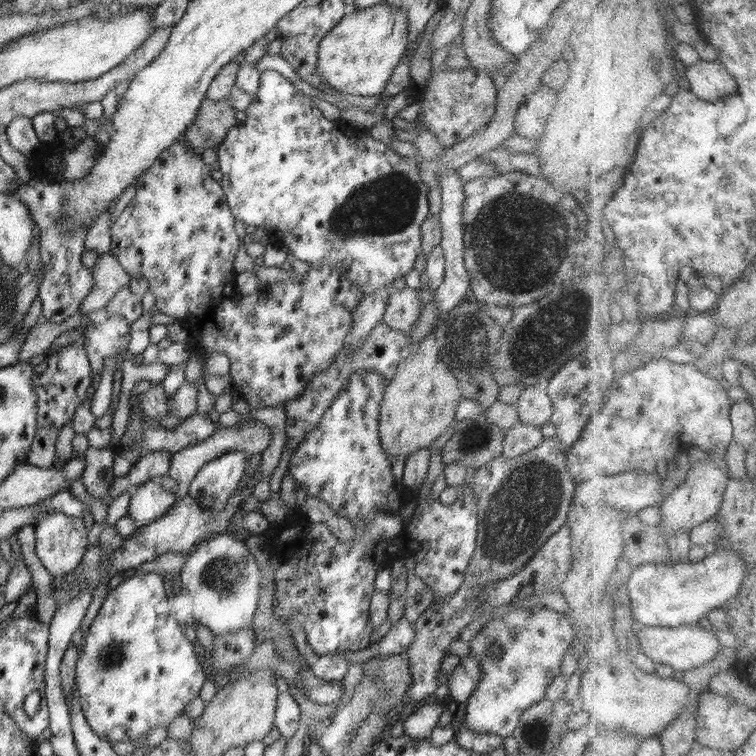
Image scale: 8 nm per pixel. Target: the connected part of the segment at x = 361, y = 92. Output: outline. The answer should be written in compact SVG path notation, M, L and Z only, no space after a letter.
M388 3L350 9L318 45L318 72L337 91L356 96L378 96L390 80L409 41L406 11Z

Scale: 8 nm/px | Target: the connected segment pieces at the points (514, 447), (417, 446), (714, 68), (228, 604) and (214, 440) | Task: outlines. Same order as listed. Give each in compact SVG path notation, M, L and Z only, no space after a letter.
M518 422L505 432L501 455L506 459L520 457L536 448L544 440L540 427L528 424L522 425Z
M434 334L426 336L417 345L418 350L398 365L380 402L379 440L384 452L392 459L400 455L408 458L416 450L430 449L456 421L456 408L464 399L457 376L443 363Z
M700 60L686 67L683 75L692 84L693 96L701 102L718 102L741 91L741 84L733 72L718 61Z
M222 532L192 548L179 570L182 588L194 602L193 615L197 624L210 628L214 635L233 633L252 627L252 619L260 594L258 562L246 543Z
M256 420L250 426L246 428L239 428L233 426L231 428L220 427L216 430L212 437L206 438L205 441L197 442L194 446L188 446L184 450L180 450L172 455L170 458L170 468L167 476L176 480L177 483L183 485L185 488L196 476L196 473L208 464L208 462L214 461L214 458L228 454L228 452L244 452L246 454L258 454L262 453L266 448L270 447L270 439L272 437L272 432L270 428L266 427L260 420Z

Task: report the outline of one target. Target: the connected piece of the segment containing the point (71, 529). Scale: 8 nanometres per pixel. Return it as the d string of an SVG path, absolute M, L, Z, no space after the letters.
M61 512L46 513L34 526L35 552L44 568L55 579L72 572L82 562L88 546L88 534L83 518L72 518Z

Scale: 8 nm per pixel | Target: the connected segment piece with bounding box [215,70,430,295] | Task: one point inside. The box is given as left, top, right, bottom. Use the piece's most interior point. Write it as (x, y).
(334, 196)

